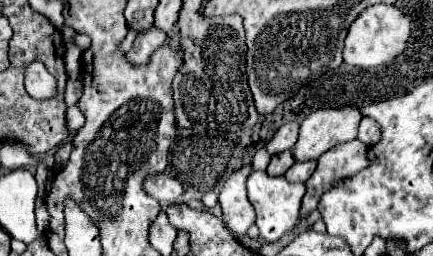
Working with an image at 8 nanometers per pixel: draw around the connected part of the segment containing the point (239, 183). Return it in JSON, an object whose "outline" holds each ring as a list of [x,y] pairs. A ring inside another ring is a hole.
{"outline":[[[243,166],[241,170],[233,172],[225,180],[223,190],[219,192],[223,222],[237,236],[245,236],[247,230],[255,224],[255,210],[247,200],[247,190],[245,190],[245,182],[249,174],[251,174],[251,166]]]}

